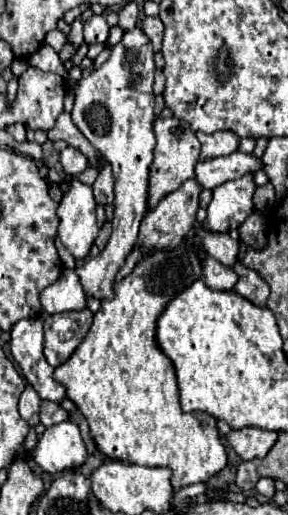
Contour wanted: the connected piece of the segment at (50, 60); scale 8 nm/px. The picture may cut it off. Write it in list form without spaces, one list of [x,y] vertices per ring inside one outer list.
[[[46,44],[40,46],[40,50],[36,50],[36,52],[28,58],[28,62],[30,62],[32,66],[40,68],[40,70],[52,70],[52,72],[60,74],[62,78],[66,78],[66,68],[62,66],[58,54],[56,54],[50,46],[46,46]]]

